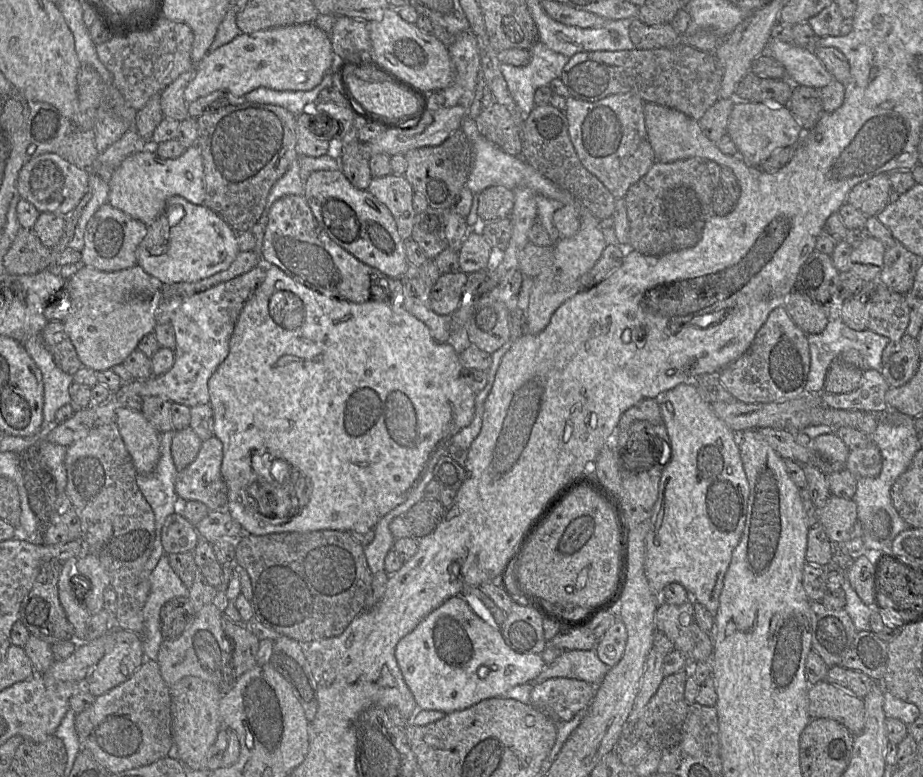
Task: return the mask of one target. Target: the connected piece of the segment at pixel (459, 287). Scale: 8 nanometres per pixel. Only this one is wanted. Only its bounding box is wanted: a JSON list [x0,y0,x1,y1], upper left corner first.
[429,274,467,316]

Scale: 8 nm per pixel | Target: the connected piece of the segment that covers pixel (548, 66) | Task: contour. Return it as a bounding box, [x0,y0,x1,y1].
[500,41,569,117]

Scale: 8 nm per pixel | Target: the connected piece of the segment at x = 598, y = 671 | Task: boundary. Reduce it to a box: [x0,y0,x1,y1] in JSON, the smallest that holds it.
[526,649,609,686]

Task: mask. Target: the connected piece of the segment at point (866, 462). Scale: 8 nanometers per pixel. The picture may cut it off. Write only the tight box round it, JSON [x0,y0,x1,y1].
[844,443,882,477]

